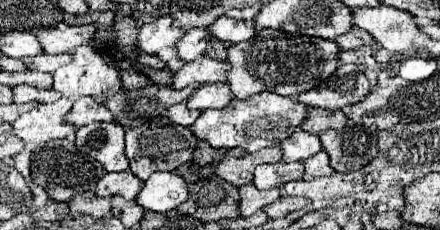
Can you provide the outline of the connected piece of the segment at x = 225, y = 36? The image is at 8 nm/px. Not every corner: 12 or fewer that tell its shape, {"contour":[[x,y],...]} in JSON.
{"contour":[[220,17],[208,27],[216,39],[240,43],[254,37],[244,19]]}

